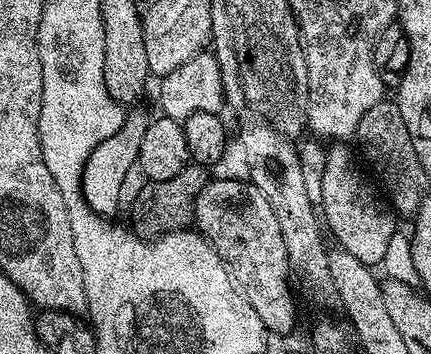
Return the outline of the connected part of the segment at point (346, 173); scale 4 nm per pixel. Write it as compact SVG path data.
M343 142L332 143L328 147L331 149L328 150L327 157L323 160L323 177L319 180L319 196L317 192L321 216L325 221L326 231L328 233L331 231L335 235L335 240L339 243L336 245L342 251L353 254L357 262L379 266L382 265L385 250L397 230L397 224L395 224L397 216L389 207L388 201L377 191L376 185L374 183L371 185L367 181L368 173L364 165L360 163L357 156L355 161L354 154L347 147L348 145Z

